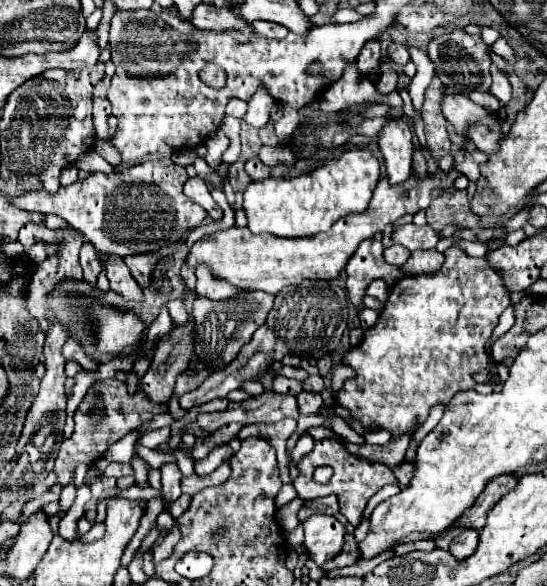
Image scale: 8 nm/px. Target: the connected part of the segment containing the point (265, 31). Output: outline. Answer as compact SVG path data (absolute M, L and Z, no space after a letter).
M264 20L252 22L252 28L254 28L256 34L260 34L264 38L276 38L276 40L280 40L280 38L284 38L288 34L288 30L284 26L274 24L274 22L264 22Z

